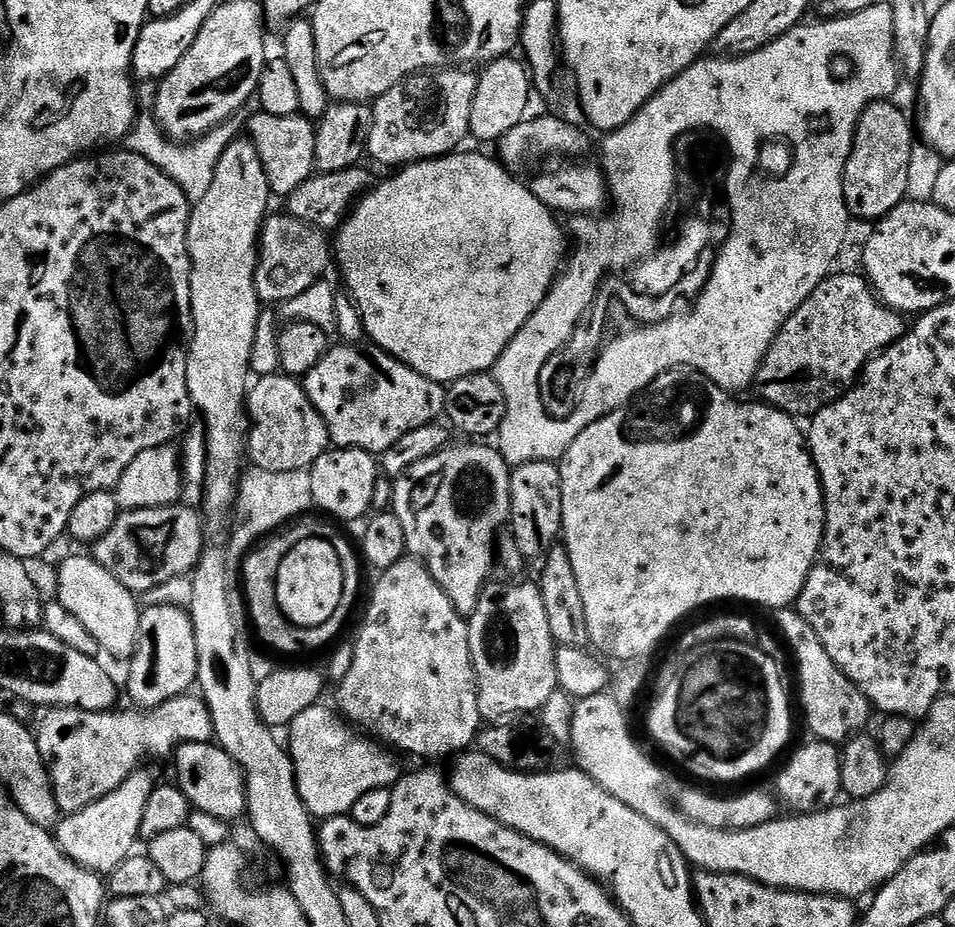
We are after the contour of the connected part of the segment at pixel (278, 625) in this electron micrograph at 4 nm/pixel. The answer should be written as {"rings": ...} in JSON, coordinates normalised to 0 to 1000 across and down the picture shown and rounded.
{"rings":[[[293,572],[273,581],[267,588],[269,591],[261,598],[260,605],[255,608],[255,643],[260,646],[260,660],[264,663],[264,673],[268,676],[273,693],[282,695],[289,703],[298,703],[302,708],[310,708],[313,703],[331,703],[334,699],[341,698],[355,684],[357,666],[350,663],[341,671],[337,671],[337,675],[314,677],[312,674],[304,672],[295,662],[289,644],[291,611],[293,604],[299,602],[302,592],[307,591],[312,581],[311,575],[299,573]]]}

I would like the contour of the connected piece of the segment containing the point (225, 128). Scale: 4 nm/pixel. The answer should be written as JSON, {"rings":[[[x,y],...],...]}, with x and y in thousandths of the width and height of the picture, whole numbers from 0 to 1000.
{"rings":[[[261,115],[251,117],[237,132],[218,141],[216,146],[198,153],[177,151],[162,128],[147,123],[143,124],[138,141],[131,148],[130,155],[135,163],[148,166],[155,175],[160,175],[161,179],[171,183],[182,196],[186,196],[198,219],[202,220],[209,217],[220,205],[220,200],[224,196],[224,188],[227,187],[229,172],[236,165],[237,159],[250,150],[254,138],[257,141],[263,131],[263,122]]]}

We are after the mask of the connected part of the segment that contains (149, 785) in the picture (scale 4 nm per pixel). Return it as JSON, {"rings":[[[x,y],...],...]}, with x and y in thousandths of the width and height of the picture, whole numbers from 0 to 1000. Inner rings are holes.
{"rings":[[[148,826],[131,839],[124,852],[103,861],[84,876],[70,877],[57,894],[63,915],[79,932],[85,932],[87,936],[102,943],[115,943],[143,918],[149,877],[153,874],[153,865],[157,865],[157,857],[164,845],[165,838],[155,826]]]}

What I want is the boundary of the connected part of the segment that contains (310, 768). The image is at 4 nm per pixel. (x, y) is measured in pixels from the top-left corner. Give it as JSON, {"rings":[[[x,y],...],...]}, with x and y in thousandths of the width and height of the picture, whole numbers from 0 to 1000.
{"rings":[[[332,757],[316,766],[316,770],[306,777],[306,791],[301,798],[314,860],[331,882],[368,877],[371,865],[375,865],[379,857],[410,850],[421,836],[414,810],[378,792],[351,763],[348,764],[342,764],[339,757]]]}

